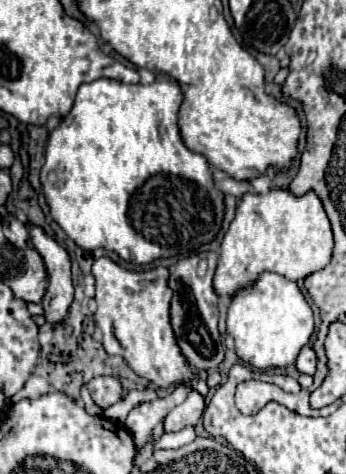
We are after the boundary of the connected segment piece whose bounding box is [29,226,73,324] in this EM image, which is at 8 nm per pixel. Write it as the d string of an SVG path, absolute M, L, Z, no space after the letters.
M29 226L29 238L35 250L41 254L47 270L47 290L41 302L45 310L43 316L49 324L61 324L67 318L69 306L73 302L69 254L53 238L45 236L43 228L39 226Z

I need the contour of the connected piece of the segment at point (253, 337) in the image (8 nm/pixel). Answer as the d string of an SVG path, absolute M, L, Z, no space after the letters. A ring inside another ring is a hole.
M263 272L251 286L235 292L229 300L227 334L235 340L237 356L259 370L293 364L299 350L309 342L313 328L313 312L305 296L299 286L285 276Z

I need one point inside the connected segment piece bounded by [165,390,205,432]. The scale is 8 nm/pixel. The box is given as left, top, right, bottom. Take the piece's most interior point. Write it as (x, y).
(191, 410)

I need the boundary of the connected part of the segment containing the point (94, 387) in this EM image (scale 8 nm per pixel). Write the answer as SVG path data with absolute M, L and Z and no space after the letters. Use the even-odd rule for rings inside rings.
M95 376L93 380L87 382L87 388L91 392L93 402L103 410L109 408L111 404L119 402L123 396L117 376Z

